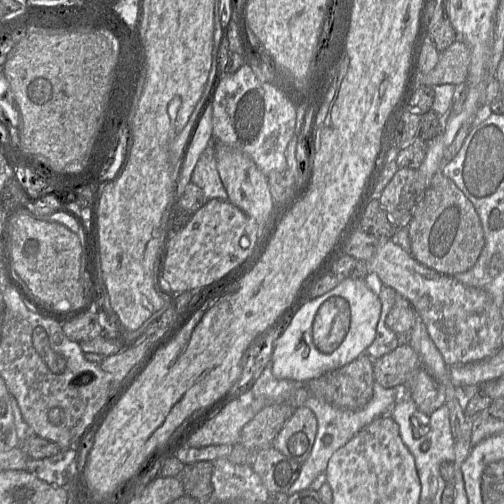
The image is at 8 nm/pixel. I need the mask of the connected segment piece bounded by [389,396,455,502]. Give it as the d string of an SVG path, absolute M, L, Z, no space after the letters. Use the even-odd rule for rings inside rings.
M410 396L400 398L389 412L390 417L399 425L400 436L415 459L421 483L421 502L430 502L430 494L435 499L440 484L440 466L443 462L454 462L454 439L450 425L449 409L442 405L430 414L418 410Z

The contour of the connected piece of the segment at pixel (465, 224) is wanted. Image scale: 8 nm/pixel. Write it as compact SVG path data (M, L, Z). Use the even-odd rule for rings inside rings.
M442 172L432 177L416 203L406 229L411 255L424 266L450 276L470 270L485 244L483 227L474 205Z

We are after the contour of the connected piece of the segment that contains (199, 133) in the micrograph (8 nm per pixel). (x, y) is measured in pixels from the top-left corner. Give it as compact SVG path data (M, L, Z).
M207 101L193 130L177 191L177 197L180 197L184 193L186 186L191 182L193 170L202 152L210 143L215 143L213 137L213 101Z

